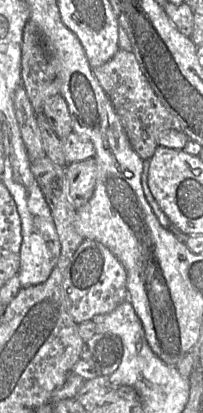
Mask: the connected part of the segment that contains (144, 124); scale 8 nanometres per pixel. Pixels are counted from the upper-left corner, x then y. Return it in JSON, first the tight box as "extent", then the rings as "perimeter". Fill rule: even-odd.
{"extent":[92,49,180,160],"perimeter":[[[118,49],[109,61],[92,71],[112,102],[132,148],[143,160],[153,156],[162,131],[180,130],[178,120],[160,102],[132,51]]]}

